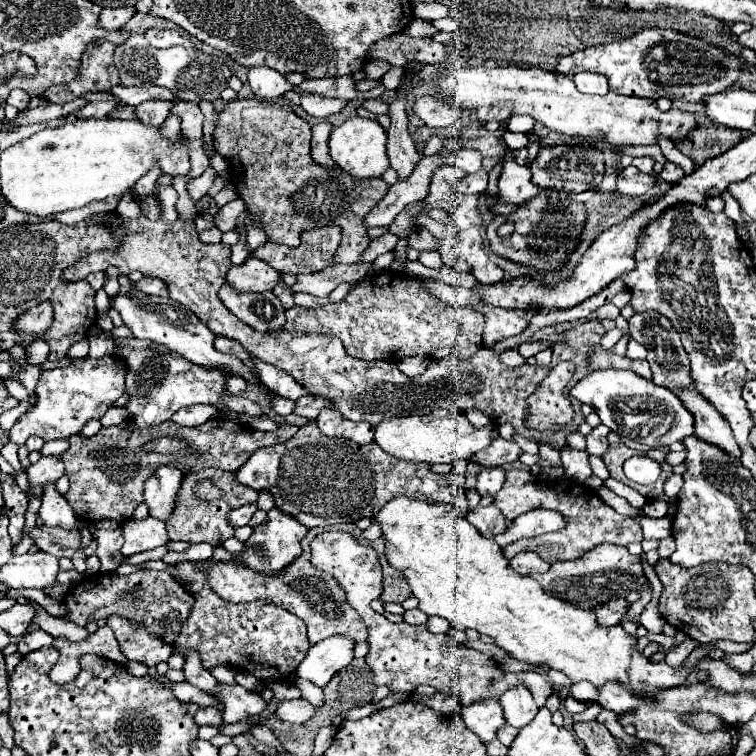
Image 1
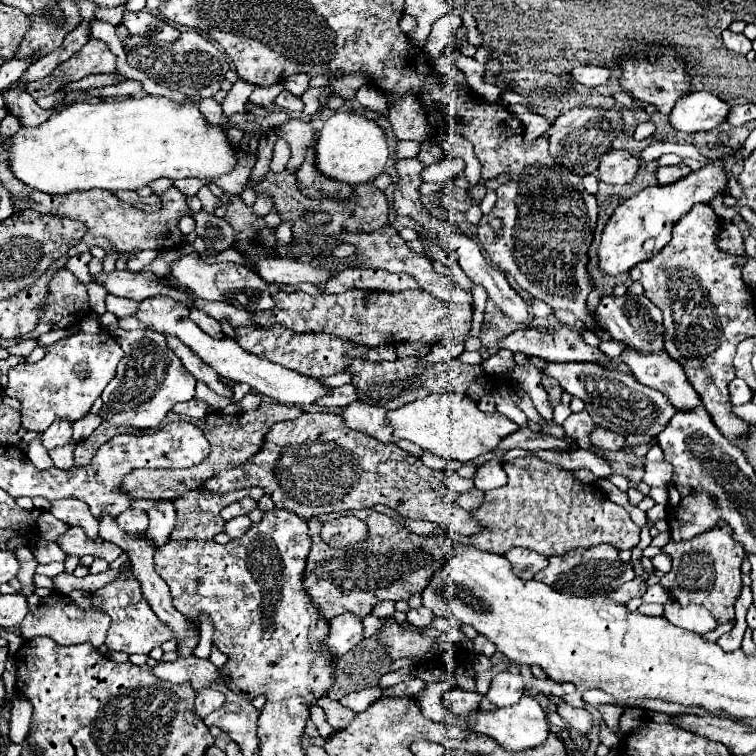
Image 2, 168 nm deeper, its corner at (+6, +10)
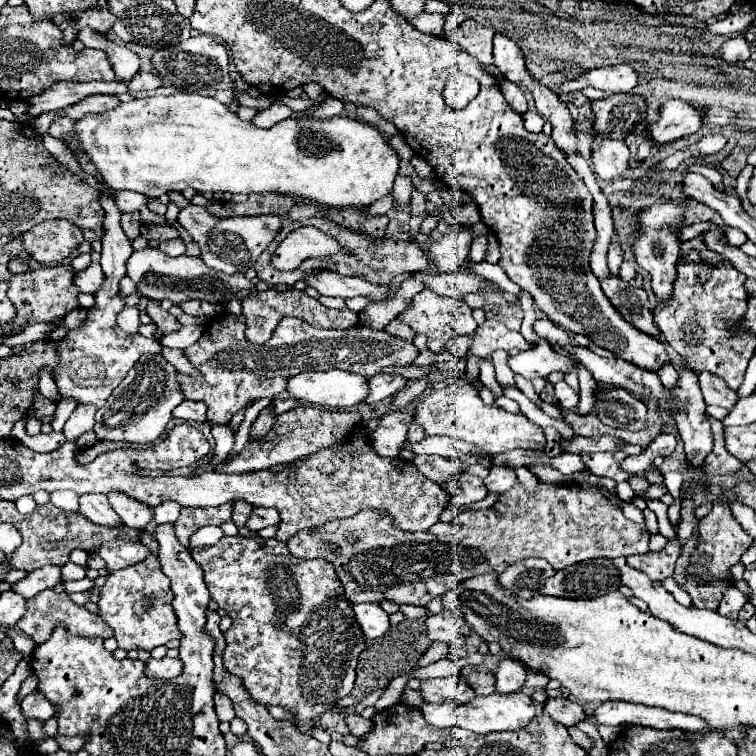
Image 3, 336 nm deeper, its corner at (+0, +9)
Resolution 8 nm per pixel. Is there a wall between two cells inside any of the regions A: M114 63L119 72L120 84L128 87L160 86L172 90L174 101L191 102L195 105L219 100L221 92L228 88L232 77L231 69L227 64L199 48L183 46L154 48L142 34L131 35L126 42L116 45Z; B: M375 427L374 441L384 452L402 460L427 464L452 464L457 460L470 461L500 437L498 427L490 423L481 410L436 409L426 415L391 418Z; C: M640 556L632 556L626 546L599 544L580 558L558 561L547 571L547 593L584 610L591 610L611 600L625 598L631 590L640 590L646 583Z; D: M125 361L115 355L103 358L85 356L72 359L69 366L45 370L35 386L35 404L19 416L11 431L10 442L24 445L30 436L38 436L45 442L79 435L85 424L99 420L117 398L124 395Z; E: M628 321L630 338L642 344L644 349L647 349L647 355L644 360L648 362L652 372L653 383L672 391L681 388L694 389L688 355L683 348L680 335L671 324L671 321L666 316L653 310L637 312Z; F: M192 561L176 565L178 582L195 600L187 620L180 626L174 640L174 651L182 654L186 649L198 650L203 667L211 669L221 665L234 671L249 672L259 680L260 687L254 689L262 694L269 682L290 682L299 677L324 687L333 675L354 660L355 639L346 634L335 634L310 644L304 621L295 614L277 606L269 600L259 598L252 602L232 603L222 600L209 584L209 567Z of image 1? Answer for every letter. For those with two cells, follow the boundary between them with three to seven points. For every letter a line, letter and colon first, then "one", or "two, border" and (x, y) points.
A: one
B: two, border (464, 412), (474, 425), (479, 426), (490, 423)
C: one
D: one
E: one
F: two, border (311, 644), (296, 667), (296, 676)

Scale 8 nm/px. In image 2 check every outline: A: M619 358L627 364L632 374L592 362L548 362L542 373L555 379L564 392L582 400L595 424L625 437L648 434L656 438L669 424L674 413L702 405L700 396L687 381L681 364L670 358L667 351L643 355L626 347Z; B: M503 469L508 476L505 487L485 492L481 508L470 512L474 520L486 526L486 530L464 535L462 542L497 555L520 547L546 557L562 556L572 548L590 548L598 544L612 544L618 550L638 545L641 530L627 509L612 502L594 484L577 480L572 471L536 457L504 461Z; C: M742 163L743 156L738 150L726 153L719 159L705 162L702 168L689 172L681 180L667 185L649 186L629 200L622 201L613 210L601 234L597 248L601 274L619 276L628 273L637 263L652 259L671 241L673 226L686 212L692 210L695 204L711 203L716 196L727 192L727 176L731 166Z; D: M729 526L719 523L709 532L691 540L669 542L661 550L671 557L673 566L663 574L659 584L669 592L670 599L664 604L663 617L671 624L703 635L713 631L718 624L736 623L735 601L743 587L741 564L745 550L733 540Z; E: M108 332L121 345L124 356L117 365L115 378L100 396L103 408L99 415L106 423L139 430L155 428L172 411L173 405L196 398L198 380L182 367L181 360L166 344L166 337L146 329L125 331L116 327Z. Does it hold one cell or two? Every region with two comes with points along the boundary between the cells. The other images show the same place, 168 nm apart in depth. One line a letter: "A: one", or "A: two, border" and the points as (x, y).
A: two, border (631, 375), (634, 375), (642, 383), (659, 389), (677, 411)
B: one
C: one
D: two, border (670, 599), (680, 604), (700, 605), (718, 623)
E: one

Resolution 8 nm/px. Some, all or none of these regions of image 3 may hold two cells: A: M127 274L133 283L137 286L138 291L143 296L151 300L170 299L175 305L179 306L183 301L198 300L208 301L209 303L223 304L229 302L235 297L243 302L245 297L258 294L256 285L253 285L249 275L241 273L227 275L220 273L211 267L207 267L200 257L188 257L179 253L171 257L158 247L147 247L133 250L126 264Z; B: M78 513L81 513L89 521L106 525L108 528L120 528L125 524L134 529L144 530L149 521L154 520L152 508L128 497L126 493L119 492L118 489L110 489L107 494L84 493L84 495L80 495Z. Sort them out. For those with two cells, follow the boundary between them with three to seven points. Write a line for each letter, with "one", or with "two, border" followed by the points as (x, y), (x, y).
A: one
B: two, border (106, 494), (108, 504), (124, 523)

